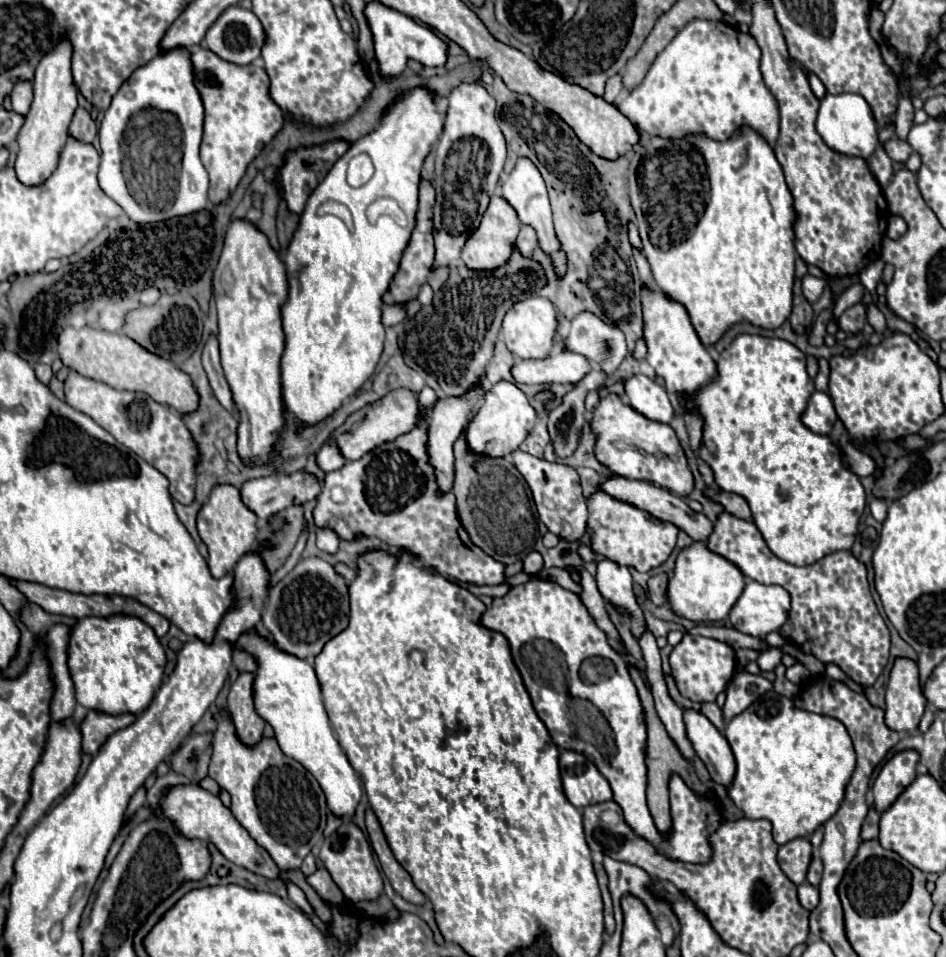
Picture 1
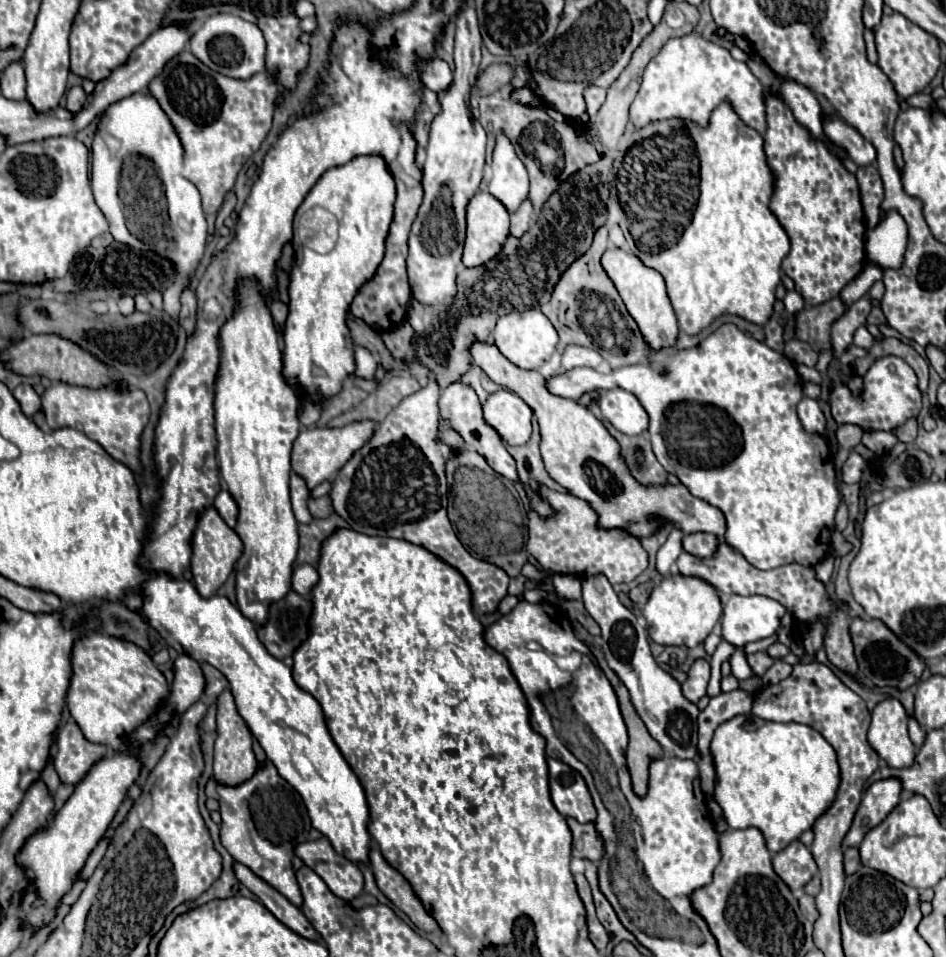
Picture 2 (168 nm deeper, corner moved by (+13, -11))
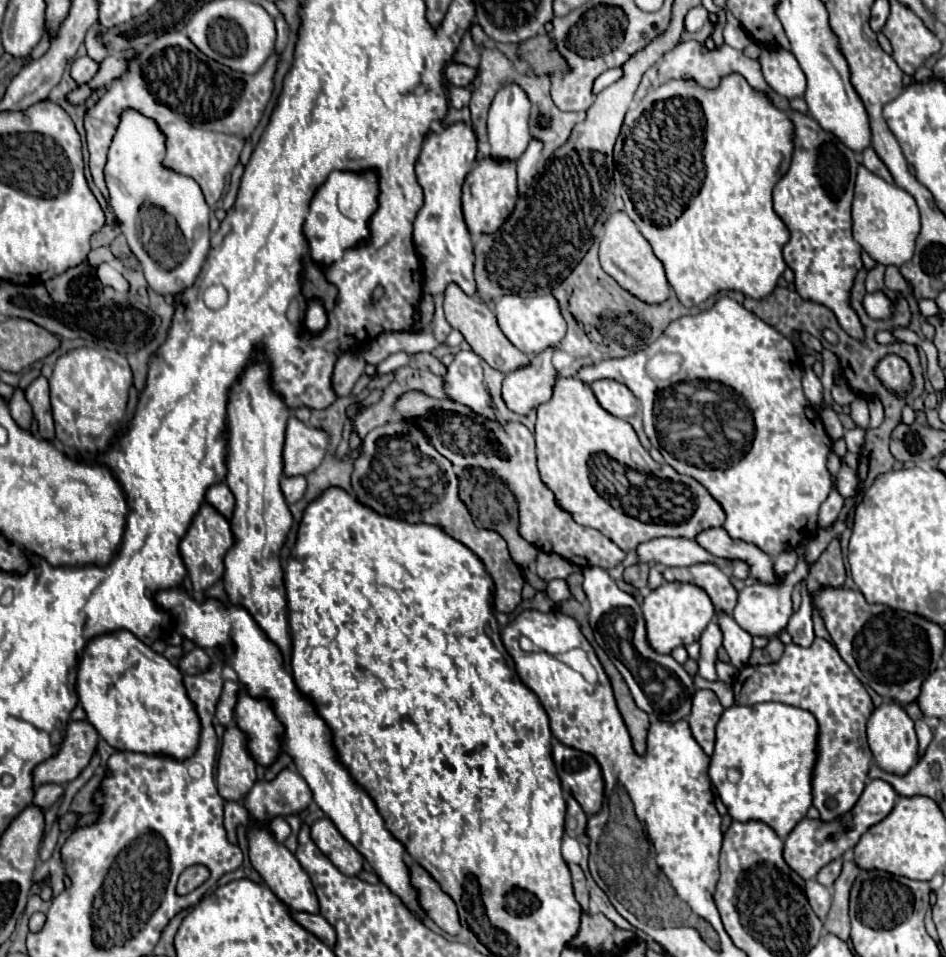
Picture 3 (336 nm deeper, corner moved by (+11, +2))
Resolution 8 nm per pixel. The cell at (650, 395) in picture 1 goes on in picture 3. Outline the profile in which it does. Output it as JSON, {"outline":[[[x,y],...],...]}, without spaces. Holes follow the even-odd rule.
{"outline":[[[601,379],[601,381],[595,381],[591,389],[599,405],[615,417],[627,419],[627,417],[633,417],[639,409],[639,401],[637,397],[633,397],[633,391],[627,385],[621,385],[619,381]]]}

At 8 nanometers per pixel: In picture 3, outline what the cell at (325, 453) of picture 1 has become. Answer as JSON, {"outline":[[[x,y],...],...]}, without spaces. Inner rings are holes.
{"outline":[[[283,477],[281,491],[283,491],[287,503],[297,503],[307,491],[307,481],[305,481],[305,477]]]}

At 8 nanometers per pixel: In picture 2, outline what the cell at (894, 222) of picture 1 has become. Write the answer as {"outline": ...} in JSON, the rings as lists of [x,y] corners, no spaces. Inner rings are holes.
{"outline":[[[859,170],[857,172],[857,182],[861,188],[861,202],[865,210],[865,220],[867,226],[877,226],[879,222],[879,212],[881,212],[881,202],[883,202],[883,184],[881,176],[877,170]]]}

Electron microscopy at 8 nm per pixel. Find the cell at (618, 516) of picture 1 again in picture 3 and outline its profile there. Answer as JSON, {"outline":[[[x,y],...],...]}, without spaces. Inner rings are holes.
{"outline":[[[407,393],[397,401],[399,417],[415,417],[419,427],[431,437],[435,449],[459,467],[481,467],[487,473],[503,477],[519,503],[521,535],[545,553],[555,553],[577,567],[601,565],[613,569],[625,559],[625,551],[607,539],[601,531],[577,525],[573,515],[555,503],[553,491],[541,481],[537,469],[535,439],[521,423],[493,423],[475,415],[469,407],[449,399],[433,399],[421,393]]]}

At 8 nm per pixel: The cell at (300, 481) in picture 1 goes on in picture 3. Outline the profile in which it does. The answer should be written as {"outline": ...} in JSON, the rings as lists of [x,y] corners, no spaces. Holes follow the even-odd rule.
{"outline":[[[225,483],[211,485],[211,487],[207,489],[205,501],[211,503],[225,519],[231,519],[231,515],[233,515],[233,505],[235,505],[235,497],[233,497],[231,489],[229,489]]]}

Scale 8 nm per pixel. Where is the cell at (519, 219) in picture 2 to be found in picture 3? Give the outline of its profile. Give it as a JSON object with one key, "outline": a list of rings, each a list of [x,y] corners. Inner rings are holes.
{"outline":[[[531,139],[527,151],[517,161],[517,191],[519,191],[519,197],[525,197],[525,189],[529,189],[529,185],[533,183],[533,177],[539,173],[541,147],[543,145],[537,139]]]}

